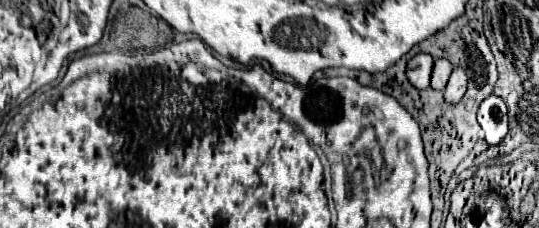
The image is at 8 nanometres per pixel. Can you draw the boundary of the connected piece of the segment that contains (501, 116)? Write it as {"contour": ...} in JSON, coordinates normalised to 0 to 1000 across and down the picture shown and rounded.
{"contour":[[[913,412],[891,456],[887,544],[894,553],[905,632],[917,640],[931,623],[931,605],[942,579],[942,500],[939,500],[939,456],[935,439],[928,439],[928,421]]]}

